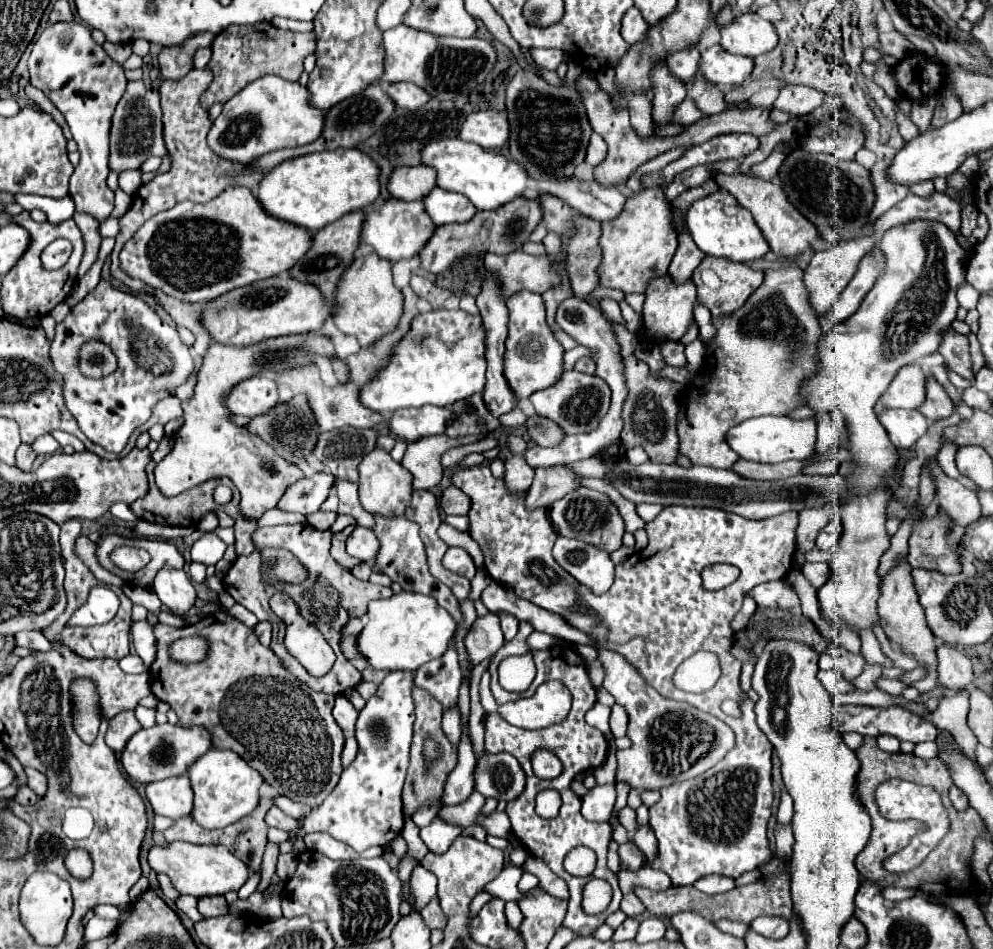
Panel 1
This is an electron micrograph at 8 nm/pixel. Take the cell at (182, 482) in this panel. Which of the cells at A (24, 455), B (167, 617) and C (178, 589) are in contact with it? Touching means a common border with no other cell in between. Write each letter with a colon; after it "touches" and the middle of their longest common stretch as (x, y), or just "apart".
A: apart
B: apart
C: apart

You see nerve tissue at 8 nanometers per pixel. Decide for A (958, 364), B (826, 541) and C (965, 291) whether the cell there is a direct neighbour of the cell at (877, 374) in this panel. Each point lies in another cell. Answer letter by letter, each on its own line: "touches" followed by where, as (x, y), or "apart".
A: touches (940, 337)
B: touches (841, 533)
C: touches (956, 293)

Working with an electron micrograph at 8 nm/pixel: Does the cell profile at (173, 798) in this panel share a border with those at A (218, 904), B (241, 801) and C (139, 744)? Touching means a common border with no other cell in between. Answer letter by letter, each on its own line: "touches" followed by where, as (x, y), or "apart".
A: apart
B: touches (192, 791)
C: touches (166, 778)

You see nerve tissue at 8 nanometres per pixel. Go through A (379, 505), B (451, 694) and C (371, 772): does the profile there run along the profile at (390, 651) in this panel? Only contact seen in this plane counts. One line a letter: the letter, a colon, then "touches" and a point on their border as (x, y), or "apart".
A: apart
B: touches (437, 657)
C: touches (402, 670)

